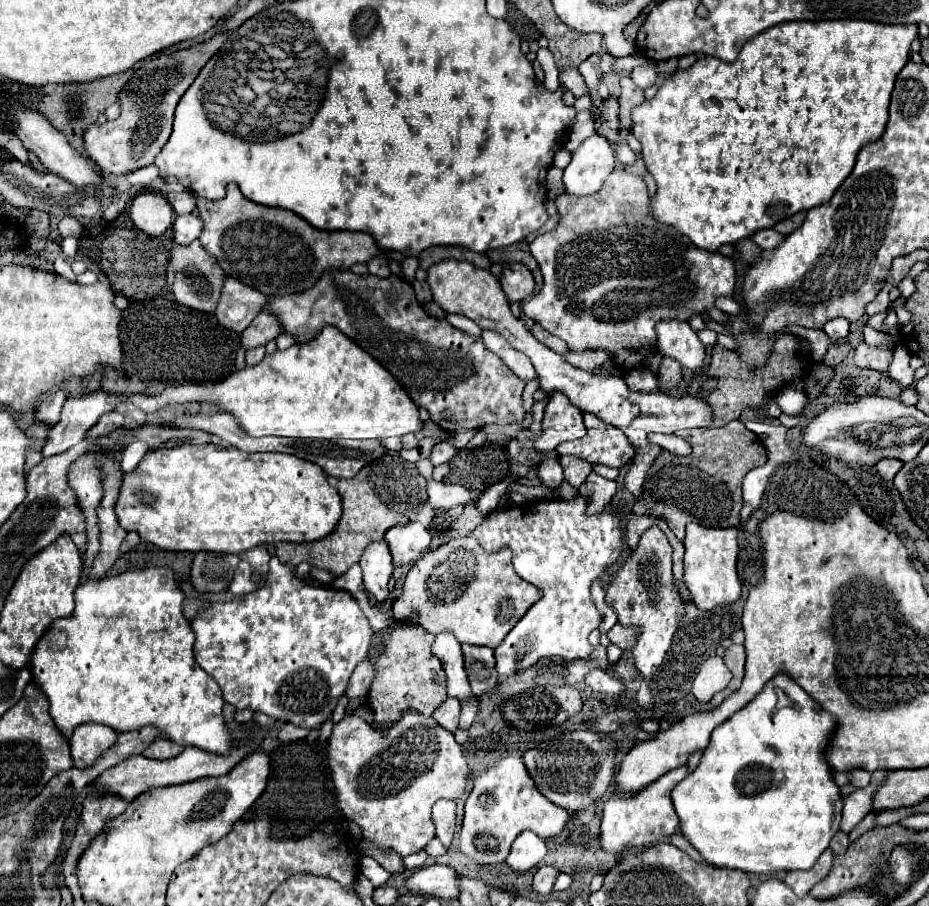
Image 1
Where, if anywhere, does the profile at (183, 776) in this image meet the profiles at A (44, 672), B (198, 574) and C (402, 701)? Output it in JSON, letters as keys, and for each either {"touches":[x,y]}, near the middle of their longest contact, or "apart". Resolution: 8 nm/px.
{"A":{"touches":[211,752]},"B":"apart","C":"apart"}

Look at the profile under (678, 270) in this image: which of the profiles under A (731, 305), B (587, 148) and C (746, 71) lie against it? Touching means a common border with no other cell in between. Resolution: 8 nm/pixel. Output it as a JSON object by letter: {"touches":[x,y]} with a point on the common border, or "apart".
{"A":{"touches":[723,296]},"B":{"touches":[593,192]},"C":{"touches":[677,230]}}

